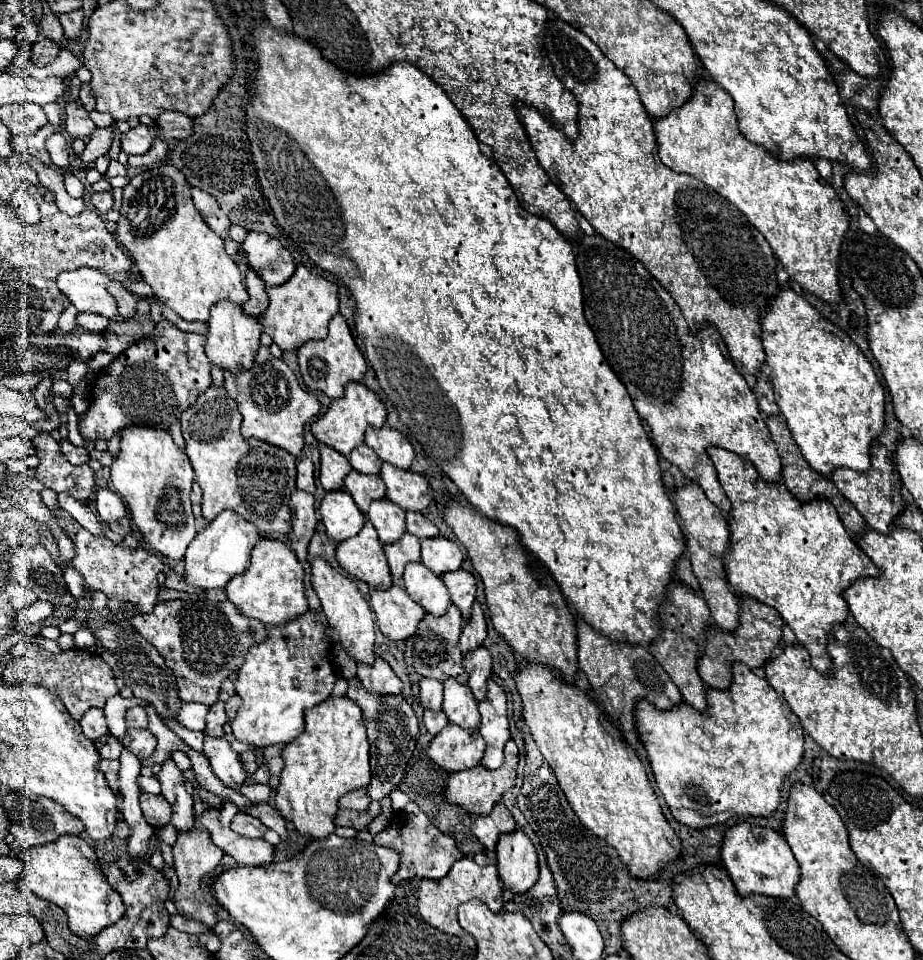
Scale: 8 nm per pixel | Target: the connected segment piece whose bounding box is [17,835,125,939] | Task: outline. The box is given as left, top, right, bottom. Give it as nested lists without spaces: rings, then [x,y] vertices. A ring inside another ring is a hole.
[[[63,835],[61,839],[49,845],[33,847],[19,857],[23,859],[25,867],[17,879],[17,887],[59,905],[67,913],[69,929],[77,937],[91,939],[105,927],[117,923],[125,913],[121,897],[113,887],[109,887],[101,871],[95,849],[79,835]]]

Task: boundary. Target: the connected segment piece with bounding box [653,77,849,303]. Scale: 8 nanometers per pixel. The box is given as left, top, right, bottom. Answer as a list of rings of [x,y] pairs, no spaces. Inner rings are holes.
[[[709,77],[679,109],[653,123],[661,161],[677,173],[701,179],[731,201],[771,245],[777,261],[803,291],[825,303],[841,303],[839,253],[849,229],[849,213],[811,159],[781,161],[739,131],[733,99]]]

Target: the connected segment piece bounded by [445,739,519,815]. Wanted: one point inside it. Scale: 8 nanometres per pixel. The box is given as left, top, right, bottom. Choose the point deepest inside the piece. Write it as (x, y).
(477, 790)

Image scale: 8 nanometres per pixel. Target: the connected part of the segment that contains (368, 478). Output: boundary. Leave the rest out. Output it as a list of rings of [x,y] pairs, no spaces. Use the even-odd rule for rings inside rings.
[[[355,469],[345,477],[345,489],[353,495],[363,513],[367,513],[373,499],[385,497],[385,483],[381,483],[379,475],[365,475]]]

